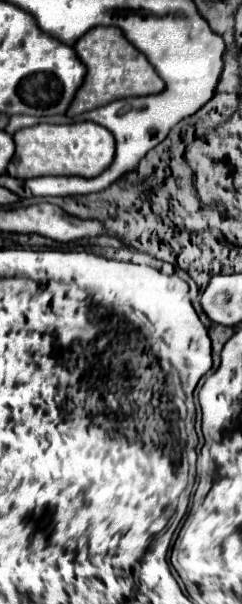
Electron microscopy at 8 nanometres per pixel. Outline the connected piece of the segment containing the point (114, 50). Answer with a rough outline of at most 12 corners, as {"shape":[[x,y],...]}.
{"shape":[[92,28],[74,50],[88,74],[74,118],[164,80],[120,28]]}

